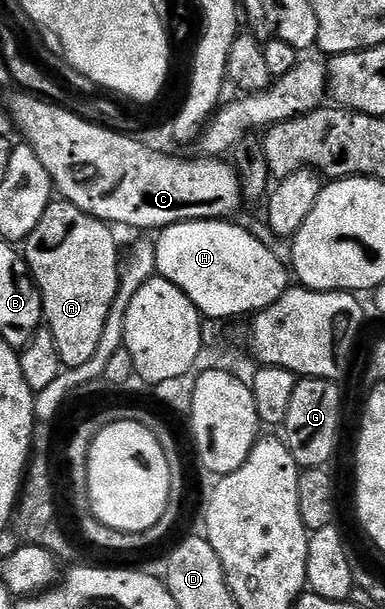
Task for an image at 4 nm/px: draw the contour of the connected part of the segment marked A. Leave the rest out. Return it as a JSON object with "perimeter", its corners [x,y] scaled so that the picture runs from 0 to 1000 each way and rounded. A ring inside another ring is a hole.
{"perimeter":[[[138,332],[109,351],[109,365],[60,396],[57,419],[106,483],[112,530],[138,550],[169,606],[234,594],[244,575],[255,575],[275,522],[286,522],[317,445],[317,414],[301,409],[291,381],[268,361],[203,345],[203,338]]]}

